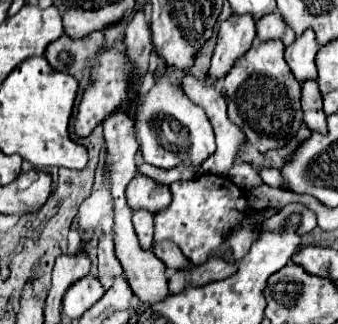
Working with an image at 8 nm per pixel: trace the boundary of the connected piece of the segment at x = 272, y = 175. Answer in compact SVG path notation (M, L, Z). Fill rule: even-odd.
M261 169L259 171L263 183L271 185L271 187L283 187L283 175L279 169Z

